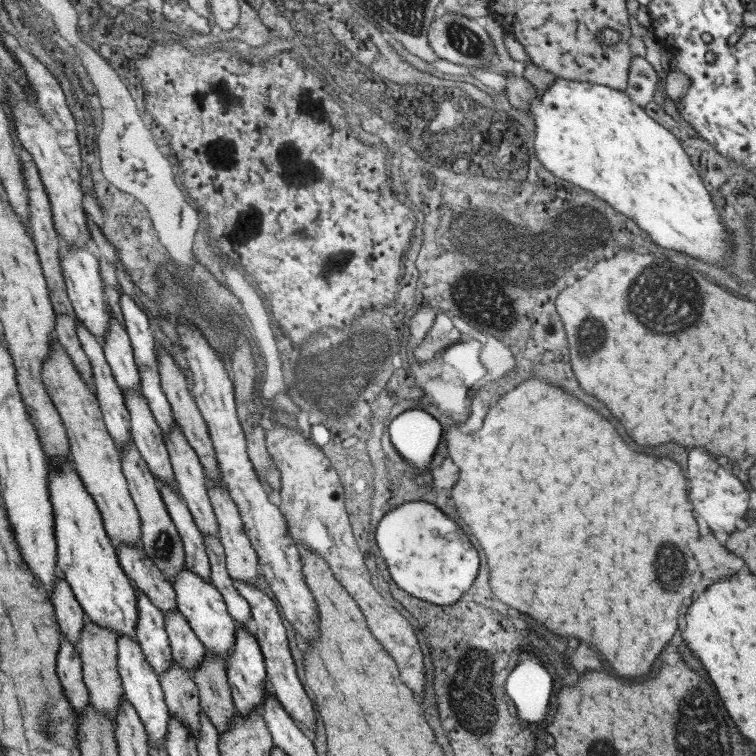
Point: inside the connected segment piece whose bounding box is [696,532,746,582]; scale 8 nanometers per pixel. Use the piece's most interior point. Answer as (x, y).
(717, 562)

